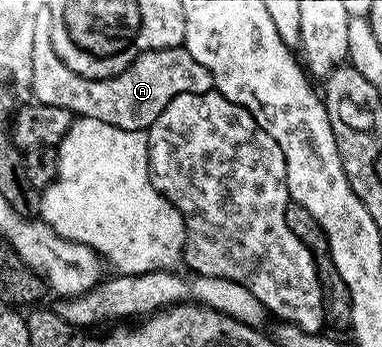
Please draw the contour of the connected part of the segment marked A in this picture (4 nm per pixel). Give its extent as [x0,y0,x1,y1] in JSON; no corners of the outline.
[30,21,213,131]

